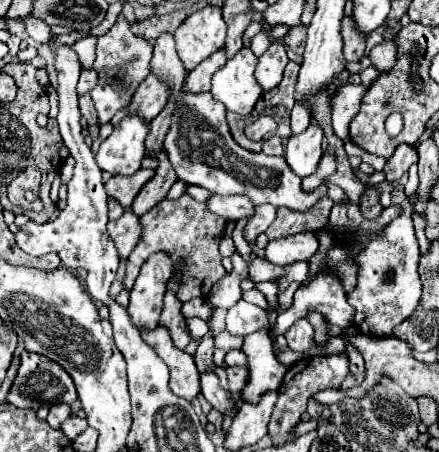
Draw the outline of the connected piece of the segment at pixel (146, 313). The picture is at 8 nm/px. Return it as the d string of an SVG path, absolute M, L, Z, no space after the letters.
M155 253L141 267L141 273L129 293L127 313L135 329L151 331L159 323L159 309L171 277L171 261L167 253Z

